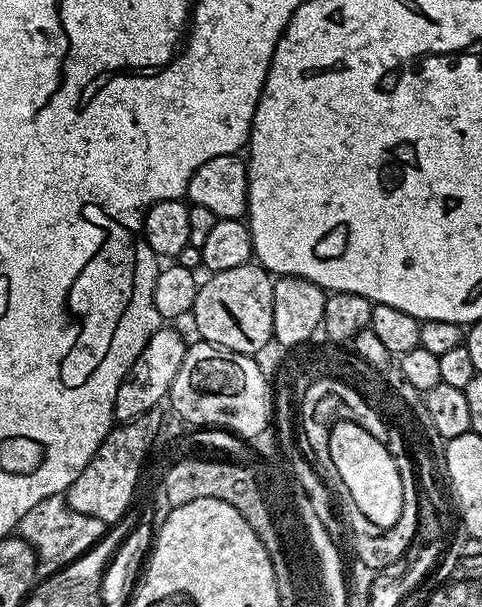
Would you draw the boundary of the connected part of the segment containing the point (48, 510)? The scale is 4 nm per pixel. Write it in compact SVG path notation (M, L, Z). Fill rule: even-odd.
M58 495L38 501L38 505L34 505L34 509L30 509L30 513L20 519L18 528L19 538L25 539L36 551L36 573L40 577L61 571L87 551L91 551L105 534L106 524L70 509L67 502Z

